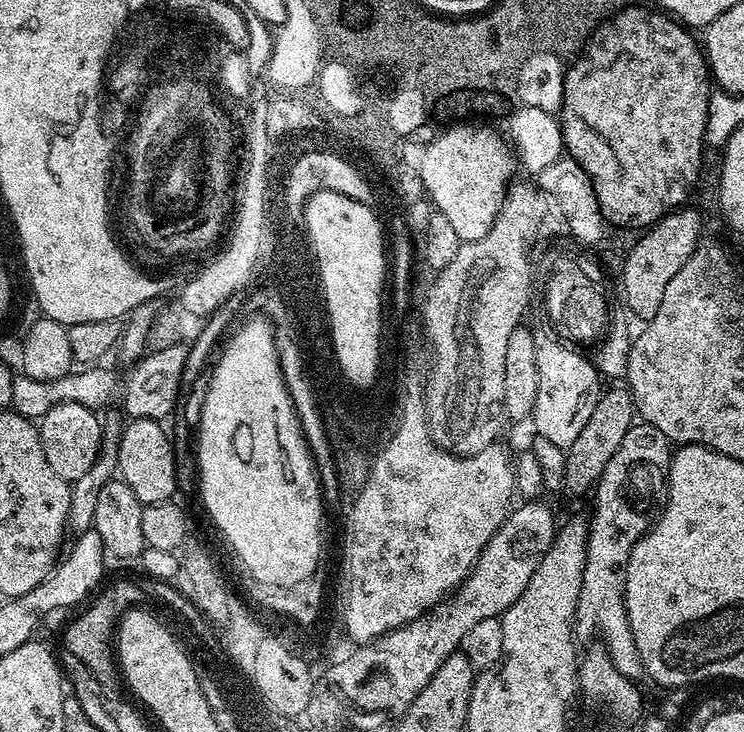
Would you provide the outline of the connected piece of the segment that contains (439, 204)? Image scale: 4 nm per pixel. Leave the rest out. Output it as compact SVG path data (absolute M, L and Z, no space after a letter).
M492 126L483 131L452 132L440 143L419 153L418 161L424 180L432 189L436 211L446 214L460 241L483 238L500 212L504 196L514 180L512 175L518 172L517 157L509 141L503 135L500 137Z

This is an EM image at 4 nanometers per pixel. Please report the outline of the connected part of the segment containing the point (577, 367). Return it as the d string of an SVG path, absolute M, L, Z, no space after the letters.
M544 310L533 314L530 327L538 358L538 398L534 401L530 424L536 427L537 437L567 450L574 438L578 438L582 426L586 426L590 414L594 414L594 406L598 406L602 376L587 355L584 357L582 353L575 352L575 347L565 343Z

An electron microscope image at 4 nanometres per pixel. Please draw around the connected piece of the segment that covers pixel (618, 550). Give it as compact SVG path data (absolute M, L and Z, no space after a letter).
M648 424L648 432L656 440L644 440L644 444L632 440L628 452L618 451L610 458L594 485L596 509L590 515L586 570L582 574L582 594L574 629L581 641L597 636L618 672L633 682L639 681L639 676L643 677L646 671L624 605L624 568L634 546L648 533L668 498L668 467L674 451L662 430Z

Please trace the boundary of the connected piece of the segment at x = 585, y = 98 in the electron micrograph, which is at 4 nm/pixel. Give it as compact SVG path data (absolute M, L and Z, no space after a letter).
M627 7L605 19L592 32L584 50L567 65L564 73L564 97L558 111L561 134L564 138L564 151L570 157L571 163L577 164L589 176L601 214L611 227L613 224L616 228L640 228L639 230L651 228L662 217L687 201L684 199L691 194L692 187L700 176L700 163L703 162L704 152L706 152L704 131L710 93L710 69L703 47L698 43L697 37L695 40L691 35L695 36L679 20L655 7Z

